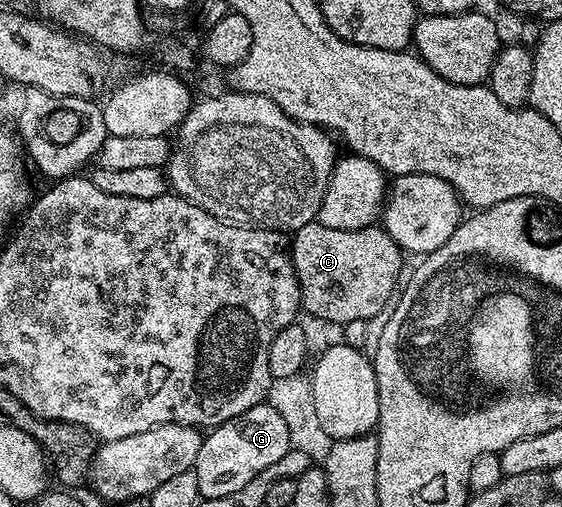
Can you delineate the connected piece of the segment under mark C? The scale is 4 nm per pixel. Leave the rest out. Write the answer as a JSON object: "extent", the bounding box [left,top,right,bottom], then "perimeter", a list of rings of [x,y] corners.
{"extent":[291,221,403,327],"perimeter":[[[312,221],[299,227],[292,234],[291,256],[301,292],[301,309],[304,312],[314,313],[321,321],[334,321],[337,327],[344,327],[352,321],[369,323],[372,322],[372,317],[380,318],[394,300],[399,282],[402,280],[403,251],[397,246],[395,239],[387,235],[384,227],[377,225],[368,225],[355,231],[335,231],[335,227],[323,227],[323,223]]]}

